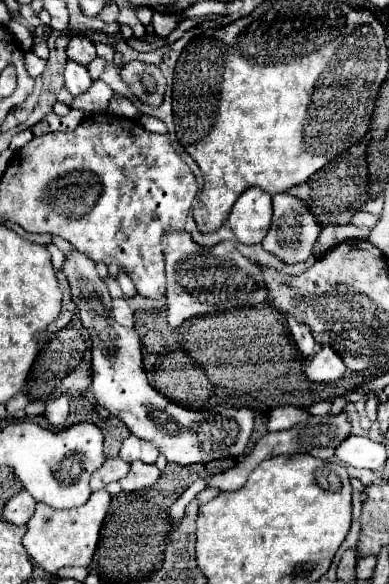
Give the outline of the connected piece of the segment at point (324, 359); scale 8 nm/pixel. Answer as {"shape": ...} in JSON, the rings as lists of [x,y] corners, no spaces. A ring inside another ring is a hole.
{"shape":[[[322,347],[306,367],[306,377],[314,383],[330,383],[342,379],[346,365],[340,355],[328,347]]]}

